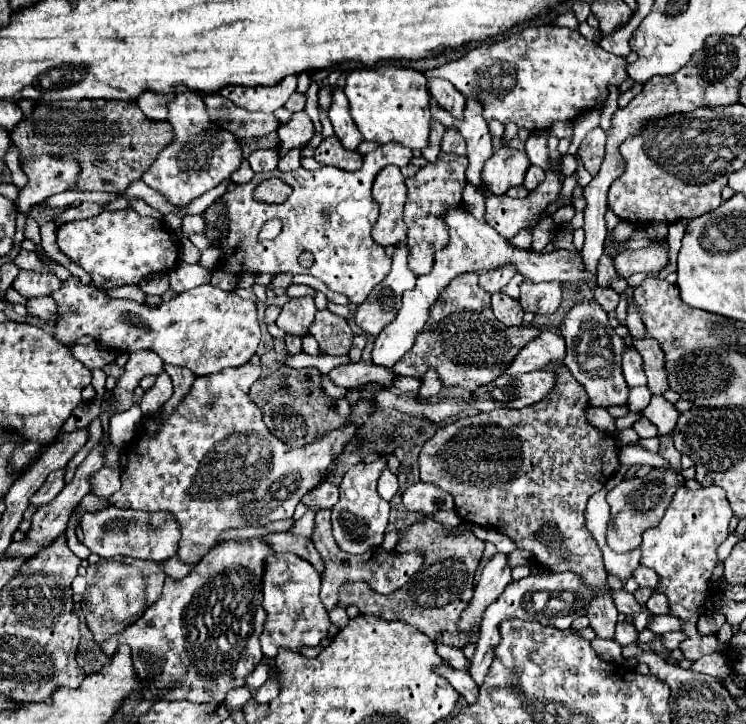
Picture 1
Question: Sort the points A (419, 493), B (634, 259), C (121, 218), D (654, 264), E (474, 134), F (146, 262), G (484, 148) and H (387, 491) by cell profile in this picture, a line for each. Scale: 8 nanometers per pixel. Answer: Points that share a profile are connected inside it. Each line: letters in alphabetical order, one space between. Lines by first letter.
A
B D
C F
E G
H

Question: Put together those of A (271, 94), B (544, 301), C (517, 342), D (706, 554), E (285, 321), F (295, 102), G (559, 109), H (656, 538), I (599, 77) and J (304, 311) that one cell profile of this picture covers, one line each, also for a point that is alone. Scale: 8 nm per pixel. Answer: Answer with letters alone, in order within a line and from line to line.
A
B
C
D H
E J
F
G I

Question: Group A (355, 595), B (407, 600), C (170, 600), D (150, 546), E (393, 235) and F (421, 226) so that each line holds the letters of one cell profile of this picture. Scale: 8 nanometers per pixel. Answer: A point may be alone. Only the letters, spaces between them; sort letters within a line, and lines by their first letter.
A B
C
D
E
F

